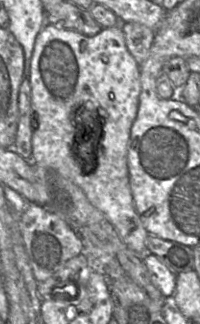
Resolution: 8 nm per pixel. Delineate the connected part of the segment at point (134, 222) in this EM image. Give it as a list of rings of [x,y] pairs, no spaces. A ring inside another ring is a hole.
[[[46,22],[35,40],[29,81],[32,92],[32,160],[40,166],[55,170],[81,188],[90,203],[115,227],[123,242],[139,255],[146,253],[149,233],[135,209],[127,161],[131,128],[139,108],[140,65],[126,47],[121,24],[104,28],[94,36],[86,36]],[[82,123],[88,124],[88,134],[95,134],[95,138],[103,134],[98,148],[104,150],[107,171],[100,171],[99,175],[85,176],[86,170],[79,169],[80,164],[76,163],[78,153],[75,142],[84,142],[86,137],[83,136]]]

